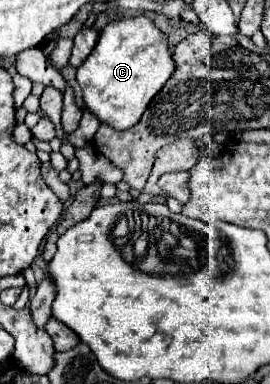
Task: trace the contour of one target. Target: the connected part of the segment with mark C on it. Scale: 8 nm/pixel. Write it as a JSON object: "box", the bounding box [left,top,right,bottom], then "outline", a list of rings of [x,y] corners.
{"box":[69,16,175,130],"outline":[[[145,16],[109,22],[101,34],[97,34],[95,28],[83,28],[73,42],[69,66],[77,68],[87,58],[83,66],[77,68],[77,82],[83,90],[83,102],[87,110],[99,118],[99,122],[113,126],[115,130],[129,130],[135,126],[153,96],[163,88],[175,70],[165,34],[161,34]]]}

